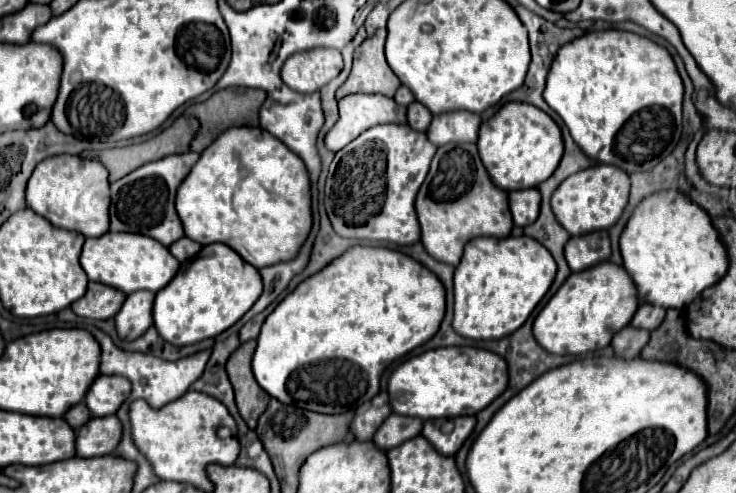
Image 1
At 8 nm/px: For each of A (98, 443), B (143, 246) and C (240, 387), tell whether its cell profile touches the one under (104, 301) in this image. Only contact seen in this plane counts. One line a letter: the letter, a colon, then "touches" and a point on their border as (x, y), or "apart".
A: apart
B: touches (108, 286)
C: apart

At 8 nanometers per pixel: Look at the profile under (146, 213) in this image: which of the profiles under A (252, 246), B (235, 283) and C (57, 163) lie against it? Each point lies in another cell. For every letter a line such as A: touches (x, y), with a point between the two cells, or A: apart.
A: touches (176, 195)
B: apart
C: touches (109, 206)

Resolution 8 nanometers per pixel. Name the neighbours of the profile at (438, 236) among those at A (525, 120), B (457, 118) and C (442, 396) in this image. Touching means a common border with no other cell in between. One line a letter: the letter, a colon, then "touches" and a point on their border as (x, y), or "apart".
A: touches (488, 172)
B: touches (456, 142)
C: apart

